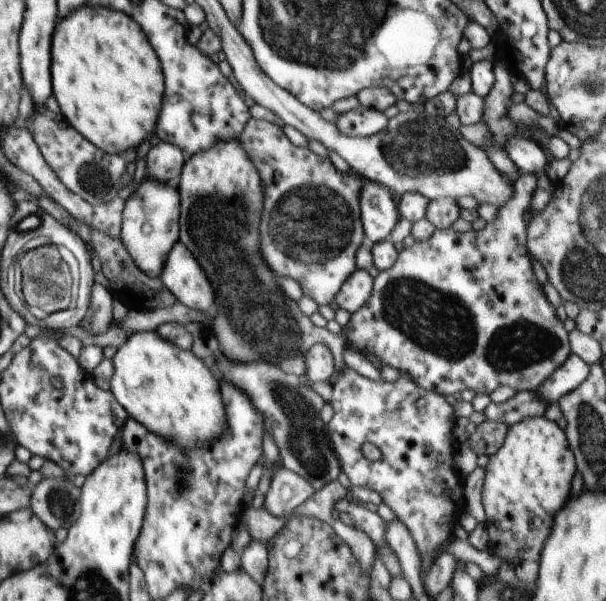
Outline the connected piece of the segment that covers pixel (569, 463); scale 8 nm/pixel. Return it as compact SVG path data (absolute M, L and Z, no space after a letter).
M544 416L522 419L520 423L510 426L502 447L489 458L481 493L486 514L484 523L489 535L488 550L514 567L526 561L540 563L540 553L548 535L552 533L554 515L571 498L572 481L577 472L574 453L570 449L565 431L555 421Z

